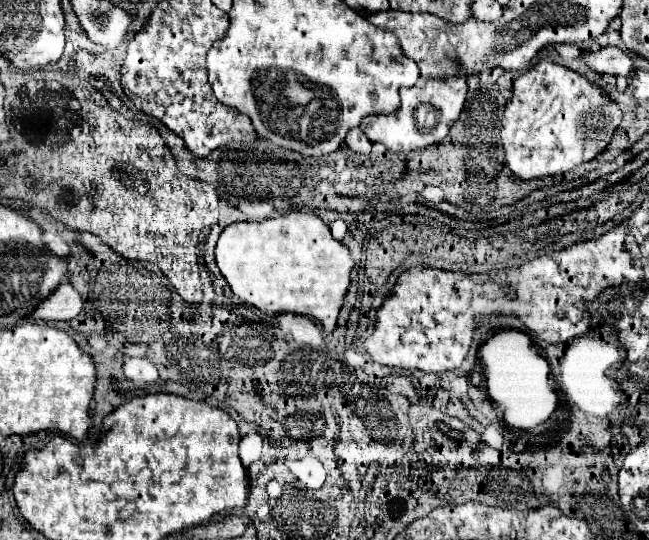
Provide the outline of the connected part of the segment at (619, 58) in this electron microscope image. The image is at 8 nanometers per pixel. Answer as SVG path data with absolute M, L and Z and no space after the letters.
M603 47L599 51L583 51L581 59L585 65L595 73L609 73L609 75L631 75L633 61L627 53L619 47Z

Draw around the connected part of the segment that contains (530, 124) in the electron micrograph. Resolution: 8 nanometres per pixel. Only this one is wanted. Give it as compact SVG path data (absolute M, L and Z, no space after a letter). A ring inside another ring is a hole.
M541 59L535 67L531 67L527 73L513 81L513 97L503 111L501 139L505 147L507 167L521 179L561 175L565 171L571 171L577 165L591 161L607 147L615 127L621 123L621 115L623 113L617 107L617 103L611 101L601 89L591 85L585 77L549 59Z

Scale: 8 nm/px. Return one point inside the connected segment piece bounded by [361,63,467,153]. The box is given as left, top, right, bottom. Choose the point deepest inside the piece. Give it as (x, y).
(427, 112)

